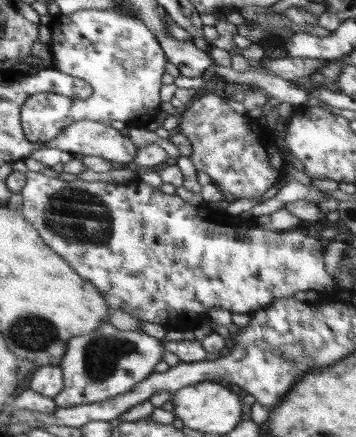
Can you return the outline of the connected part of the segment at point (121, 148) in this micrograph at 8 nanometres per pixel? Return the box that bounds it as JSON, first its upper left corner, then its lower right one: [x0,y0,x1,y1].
[44,119,137,163]

